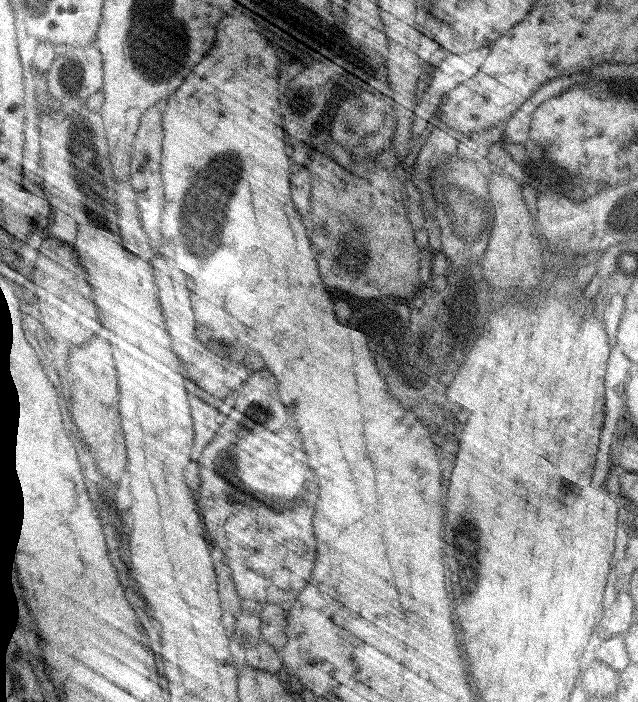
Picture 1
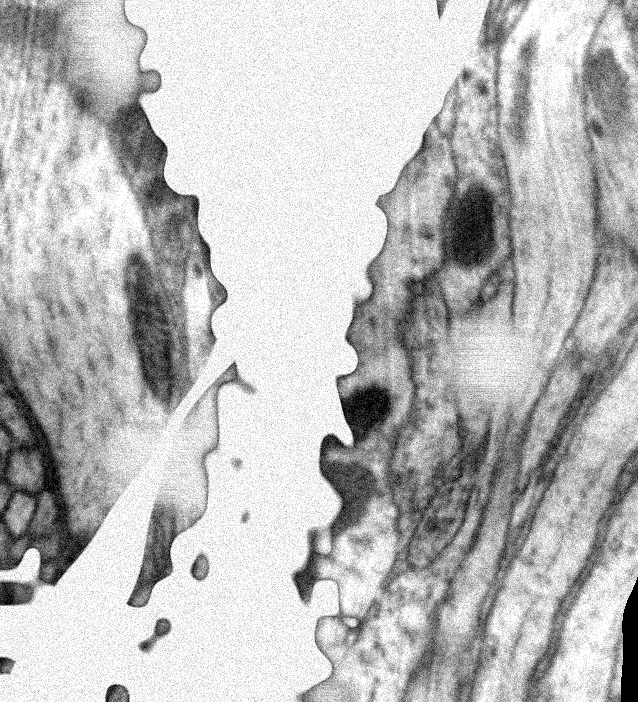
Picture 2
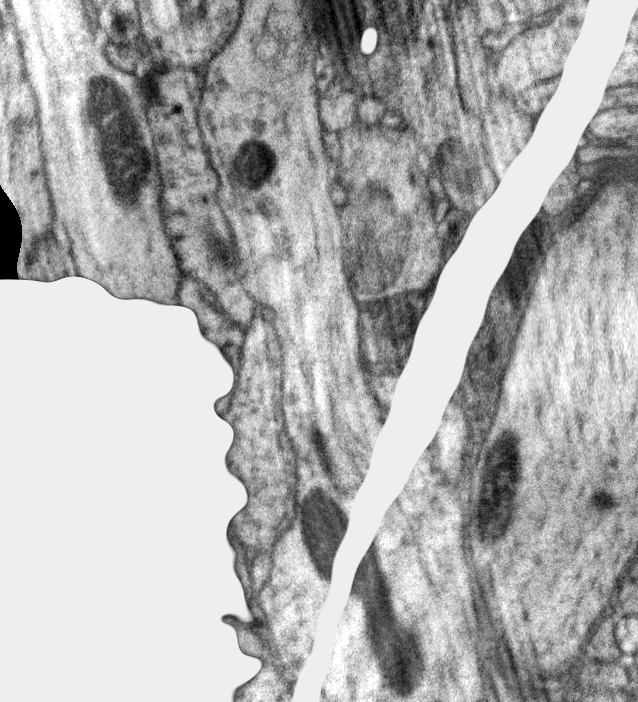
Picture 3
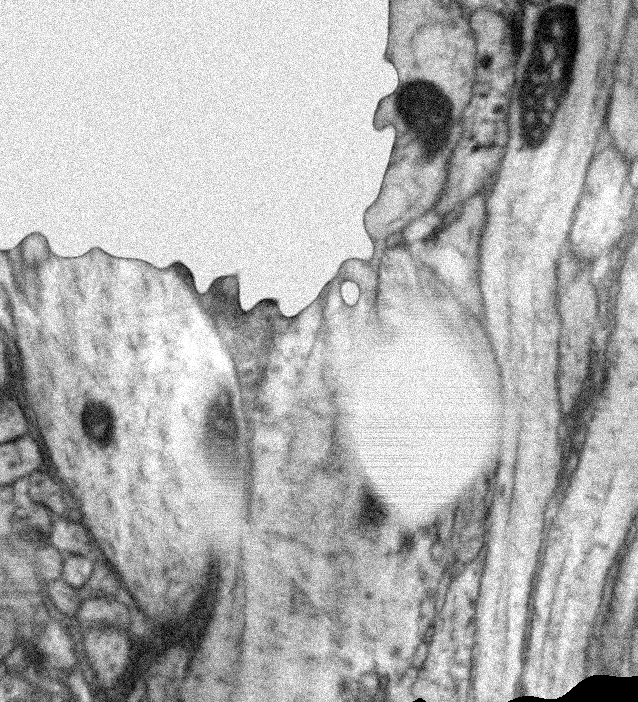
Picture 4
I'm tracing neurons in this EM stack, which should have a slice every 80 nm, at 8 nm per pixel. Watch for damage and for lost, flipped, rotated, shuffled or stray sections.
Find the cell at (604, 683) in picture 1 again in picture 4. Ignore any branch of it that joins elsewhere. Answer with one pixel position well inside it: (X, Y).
(102, 583)

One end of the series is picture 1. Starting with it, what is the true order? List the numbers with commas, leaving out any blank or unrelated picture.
1, 4, 3, 2

